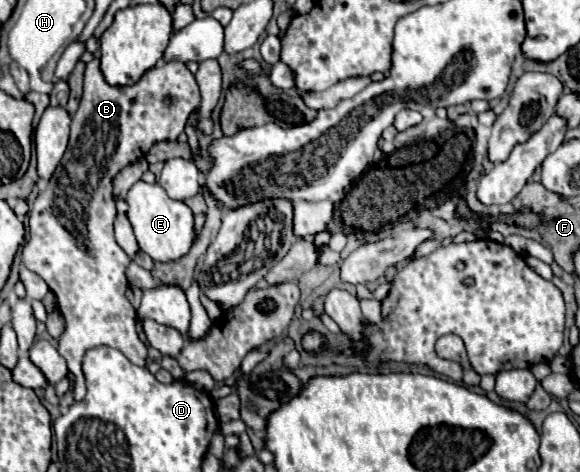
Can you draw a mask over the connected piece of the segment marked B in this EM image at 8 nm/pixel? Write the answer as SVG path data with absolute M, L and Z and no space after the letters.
M98 60L86 64L84 70L84 92L80 98L80 106L72 116L70 128L70 144L62 158L62 164L56 168L54 178L48 182L46 190L36 198L34 208L28 214L28 238L22 246L22 262L36 272L48 288L56 294L58 308L66 320L66 330L60 336L58 352L66 360L68 370L74 378L74 400L84 398L84 374L80 368L80 360L88 348L94 346L110 346L120 350L132 364L146 364L144 342L136 332L136 310L126 298L128 280L124 276L126 266L130 264L130 256L118 246L114 238L114 218L116 206L112 198L112 178L136 158L144 156L152 148L152 144L162 140L176 140L184 132L184 124L188 120L188 112L192 108L200 108L200 90L192 76L192 72L176 60L160 62L132 86L110 86L100 68Z

